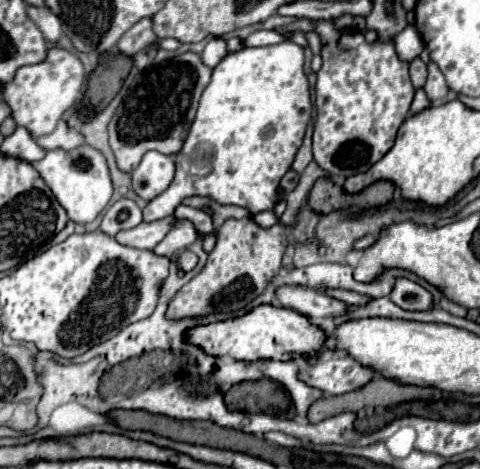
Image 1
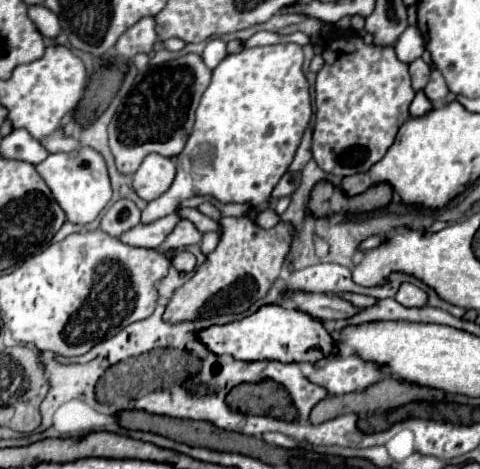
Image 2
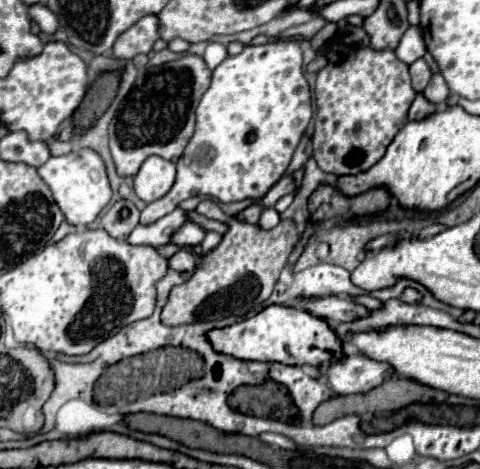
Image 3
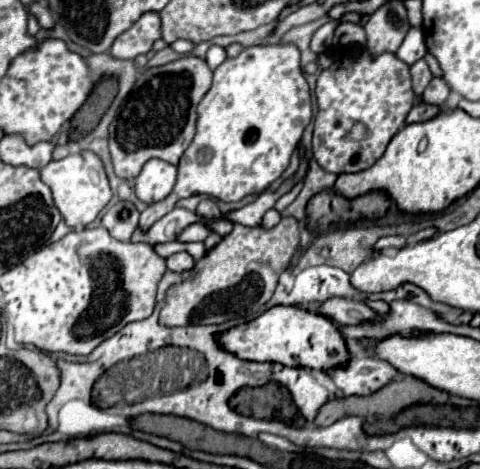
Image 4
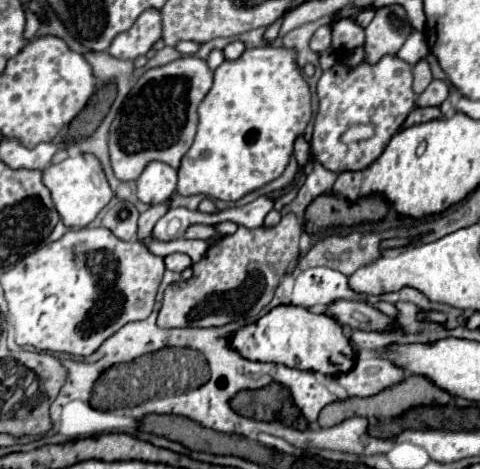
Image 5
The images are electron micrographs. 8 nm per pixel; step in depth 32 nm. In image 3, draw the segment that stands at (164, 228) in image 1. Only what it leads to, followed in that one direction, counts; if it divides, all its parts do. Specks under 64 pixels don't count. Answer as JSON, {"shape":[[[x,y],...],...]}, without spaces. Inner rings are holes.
{"shape":[[[176,208],[172,210],[170,214],[166,214],[164,218],[156,220],[154,224],[150,226],[142,226],[138,224],[134,228],[134,232],[128,236],[128,242],[130,244],[148,244],[148,246],[160,246],[160,244],[168,244],[172,234],[182,228],[186,222],[192,222],[188,212],[182,210],[182,208]]]}

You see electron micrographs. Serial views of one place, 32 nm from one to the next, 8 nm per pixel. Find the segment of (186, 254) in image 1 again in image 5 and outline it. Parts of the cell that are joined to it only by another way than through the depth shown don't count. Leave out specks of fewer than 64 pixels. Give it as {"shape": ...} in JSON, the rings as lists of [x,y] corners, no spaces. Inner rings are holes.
{"shape":[[[170,254],[164,258],[164,264],[168,270],[174,270],[174,272],[182,272],[184,268],[192,266],[192,260],[186,256],[186,254]]]}

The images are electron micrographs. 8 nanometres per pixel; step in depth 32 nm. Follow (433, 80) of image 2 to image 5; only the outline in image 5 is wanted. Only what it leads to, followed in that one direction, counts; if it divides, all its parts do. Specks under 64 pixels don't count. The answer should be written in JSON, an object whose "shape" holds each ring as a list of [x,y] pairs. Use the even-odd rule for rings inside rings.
{"shape":[[[432,80],[430,86],[416,98],[414,108],[426,108],[426,106],[440,106],[448,98],[448,86],[442,80]]]}

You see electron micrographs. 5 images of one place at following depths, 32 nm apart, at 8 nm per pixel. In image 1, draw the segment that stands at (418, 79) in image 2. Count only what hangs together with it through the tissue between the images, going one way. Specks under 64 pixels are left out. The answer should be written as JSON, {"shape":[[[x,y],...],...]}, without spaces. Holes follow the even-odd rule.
{"shape":[[[414,60],[410,64],[410,70],[412,70],[412,86],[418,90],[426,84],[426,78],[428,78],[428,68],[422,60]]]}

